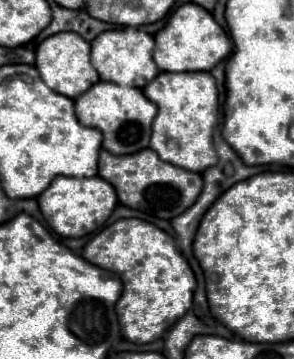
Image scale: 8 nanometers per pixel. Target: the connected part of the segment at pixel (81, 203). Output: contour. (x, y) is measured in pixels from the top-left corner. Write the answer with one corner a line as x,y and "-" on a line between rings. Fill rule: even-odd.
56,176
52,184
38,196
40,212
48,226
64,238
82,238
96,230
100,230
106,220
110,218
112,210
118,204
114,188
102,178
70,178
70,176

